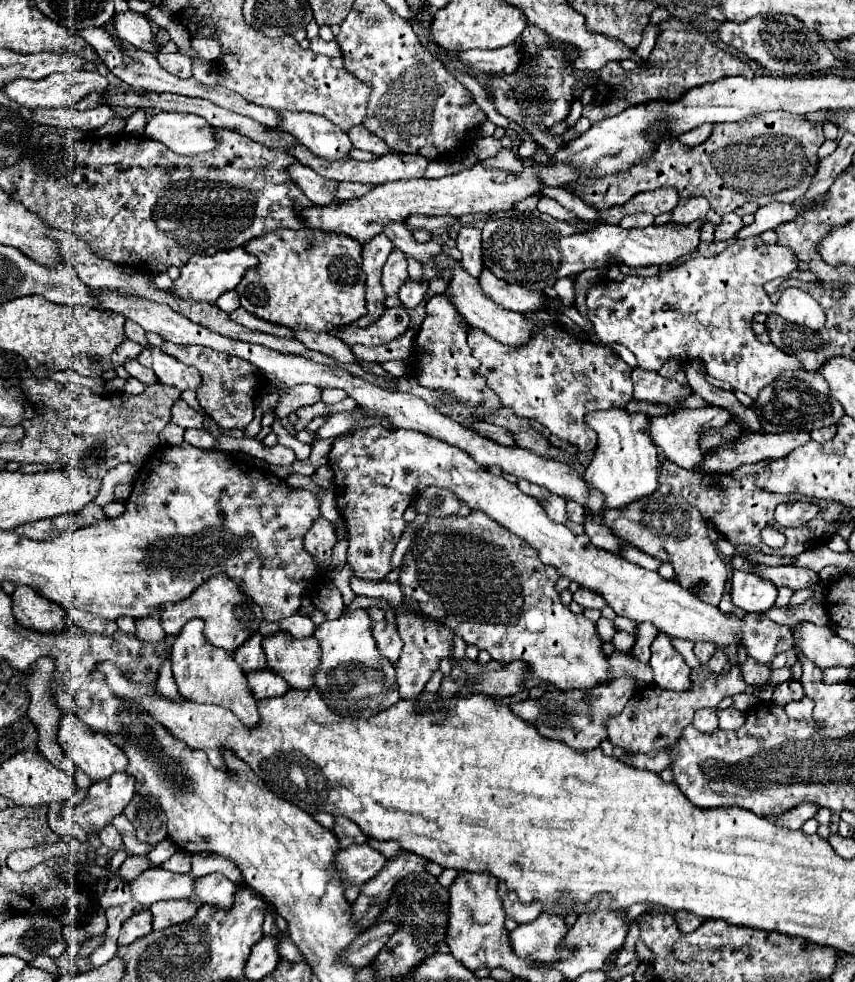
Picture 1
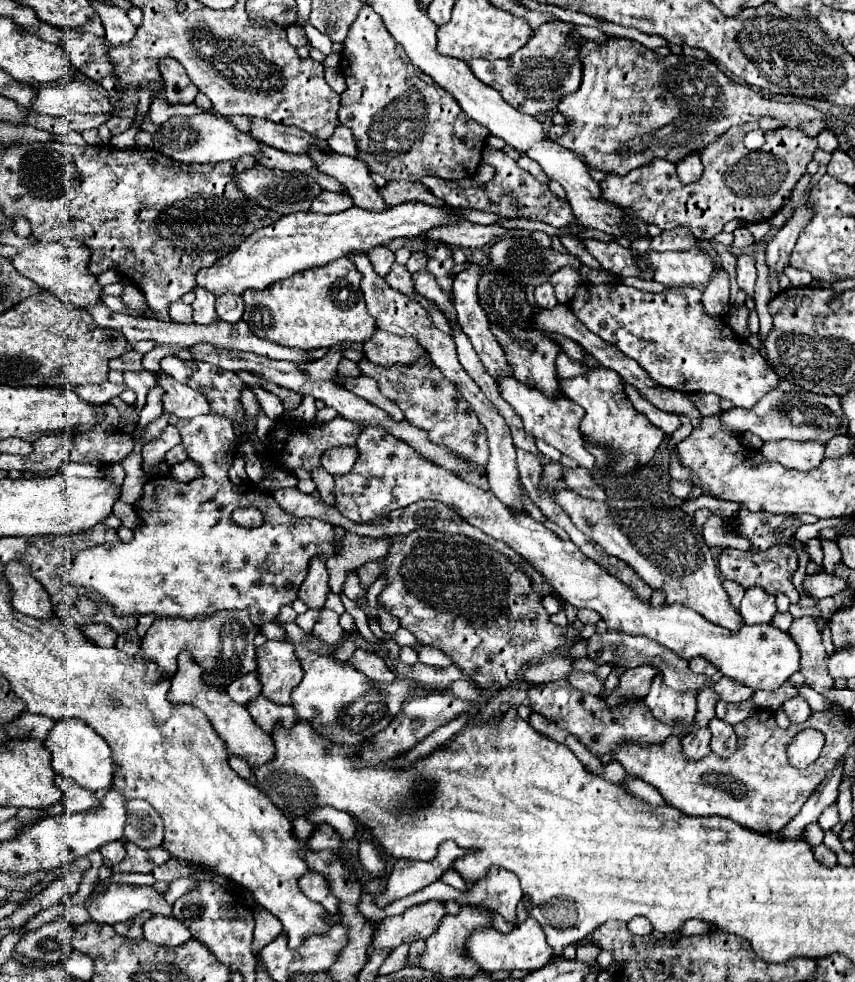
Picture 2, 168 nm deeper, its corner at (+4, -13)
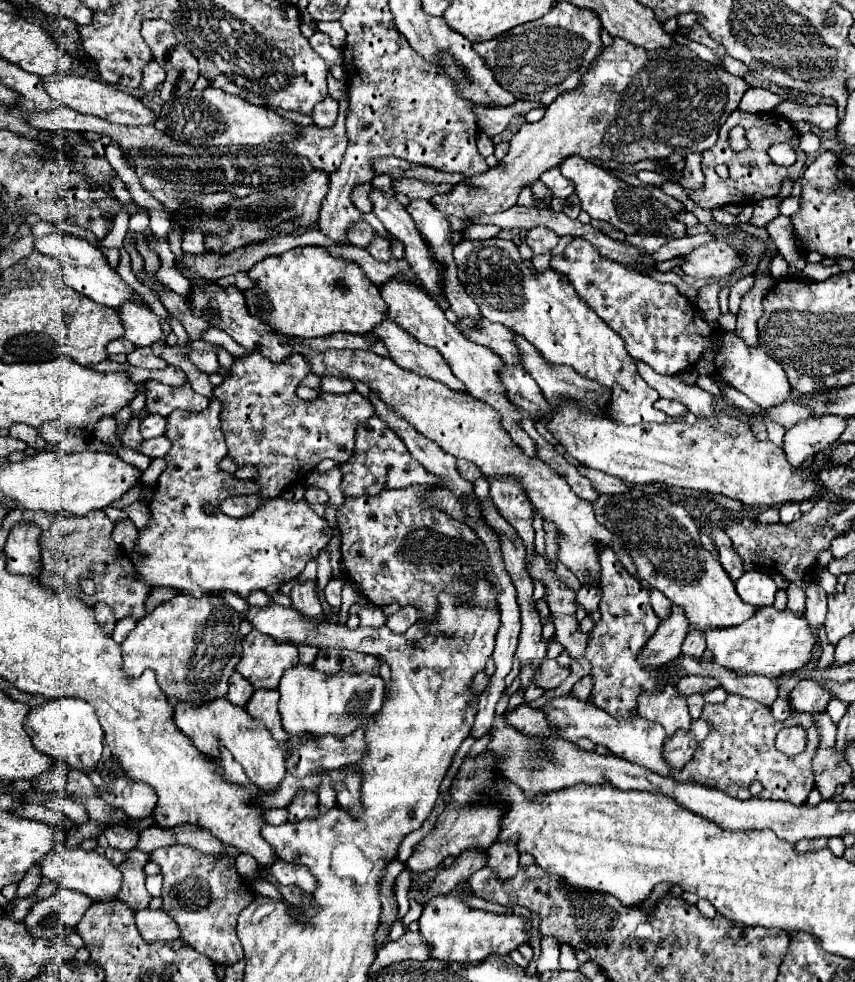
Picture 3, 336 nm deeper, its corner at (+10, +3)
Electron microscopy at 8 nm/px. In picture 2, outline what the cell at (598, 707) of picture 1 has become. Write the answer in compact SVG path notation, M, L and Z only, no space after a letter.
M648 664L636 666L632 670L626 670L620 676L620 686L606 698L606 702L610 706L616 706L616 704L620 704L622 696L640 696L640 698L644 698L648 694L652 678L658 676L658 674L660 674L660 670L652 668Z

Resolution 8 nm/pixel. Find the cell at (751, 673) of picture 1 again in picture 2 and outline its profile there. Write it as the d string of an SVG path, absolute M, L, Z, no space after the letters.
M726 676L720 682L712 684L712 688L716 690L718 698L724 700L724 702L744 702L744 700L752 698L752 694L754 694L750 688L746 688L742 684L736 684L736 682L728 680Z

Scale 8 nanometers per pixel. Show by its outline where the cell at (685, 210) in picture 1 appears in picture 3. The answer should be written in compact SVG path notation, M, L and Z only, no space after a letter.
M630 234L630 236L626 236L626 240L638 248L644 248L646 252L656 252L660 246L664 246L668 242L662 236L638 236L638 234Z

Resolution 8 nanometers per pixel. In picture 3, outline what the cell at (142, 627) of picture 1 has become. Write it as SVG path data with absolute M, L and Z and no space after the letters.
M152 588L150 596L146 598L146 612L152 612L158 604L162 604L174 596L176 596L176 590L172 590L172 588Z

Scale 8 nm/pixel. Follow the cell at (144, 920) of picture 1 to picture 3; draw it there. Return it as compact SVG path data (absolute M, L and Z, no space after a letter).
M130 852L126 862L120 864L122 874L124 874L124 884L122 892L118 892L118 898L130 906L130 910L138 912L142 908L148 908L150 904L150 894L144 888L144 864L148 862L148 854L144 852Z

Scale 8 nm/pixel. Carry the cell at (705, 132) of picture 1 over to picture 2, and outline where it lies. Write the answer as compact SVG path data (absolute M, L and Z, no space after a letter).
M698 152L688 154L682 162L678 162L676 168L678 168L678 178L682 180L682 184L694 184L702 176L702 170L704 170Z

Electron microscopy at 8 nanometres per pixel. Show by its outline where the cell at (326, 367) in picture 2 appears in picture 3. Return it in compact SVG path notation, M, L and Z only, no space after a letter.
M250 352L244 358L236 358L230 376L214 388L214 398L222 402L220 420L228 456L238 466L256 464L260 468L260 476L256 478L260 493L226 498L220 504L226 516L242 518L252 514L261 496L274 498L284 488L302 484L324 458L346 462L352 456L356 426L374 414L374 406L356 390L350 394L321 393L316 400L300 400L296 388L308 374L310 364L304 356L298 356L298 352L294 352L294 356L290 354L280 364L260 352Z

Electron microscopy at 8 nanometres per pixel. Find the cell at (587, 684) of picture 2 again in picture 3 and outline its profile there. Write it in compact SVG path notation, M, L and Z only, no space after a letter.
M546 660L546 664L542 664L542 670L534 676L534 684L548 690L560 686L568 676L570 676L570 668L560 666L556 660Z

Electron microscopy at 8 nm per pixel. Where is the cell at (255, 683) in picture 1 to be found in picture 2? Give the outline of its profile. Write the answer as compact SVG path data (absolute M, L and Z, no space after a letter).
M258 696L256 700L252 700L248 704L248 712L254 718L254 722L268 734L274 732L276 724L282 724L284 728L292 728L292 724L296 724L292 706L274 704L264 696Z

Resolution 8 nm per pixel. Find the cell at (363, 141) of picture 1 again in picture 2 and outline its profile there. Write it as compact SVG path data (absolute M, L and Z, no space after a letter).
M338 124L338 128L334 130L334 134L326 140L328 146L336 152L336 154L344 154L344 156L356 156L356 142L352 136L352 130Z

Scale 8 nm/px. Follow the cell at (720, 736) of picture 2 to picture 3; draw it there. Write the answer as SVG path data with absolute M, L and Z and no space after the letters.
M698 718L698 720L694 720L694 722L692 722L692 728L690 728L690 730L694 732L696 740L698 740L698 742L702 742L702 740L708 736L710 728L712 728L712 726L710 726L710 724L706 724L706 720L704 720L704 718Z

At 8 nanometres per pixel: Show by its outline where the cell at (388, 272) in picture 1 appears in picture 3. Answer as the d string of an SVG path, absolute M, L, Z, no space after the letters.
M364 220L362 222L356 222L354 228L350 228L350 244L358 246L358 248L368 248L370 242L374 240L374 228L370 224L366 224Z

